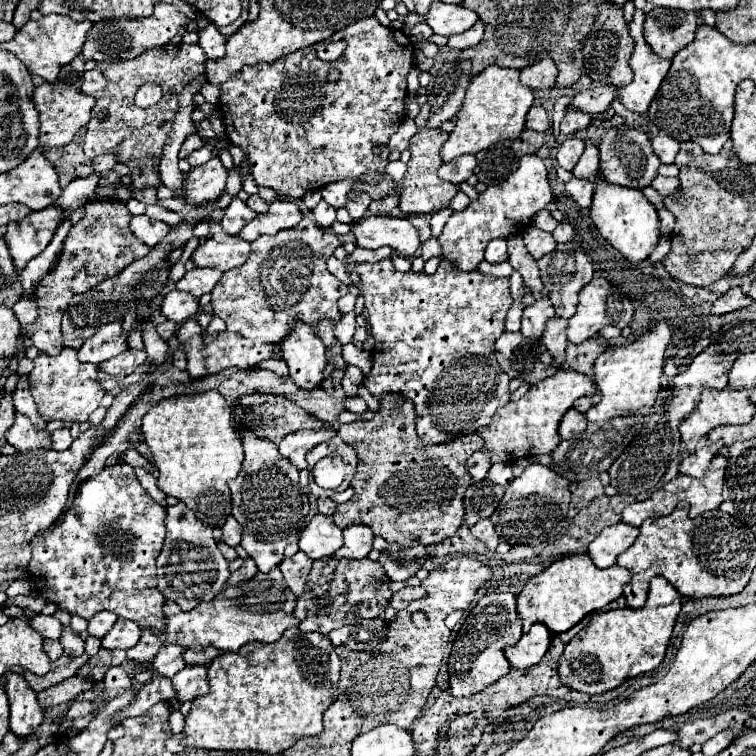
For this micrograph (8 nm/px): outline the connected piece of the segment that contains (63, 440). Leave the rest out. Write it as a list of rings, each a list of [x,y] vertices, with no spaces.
[[[61,429],[61,431],[51,433],[51,441],[53,441],[53,449],[55,451],[63,451],[73,443],[73,437],[71,437],[69,429]]]

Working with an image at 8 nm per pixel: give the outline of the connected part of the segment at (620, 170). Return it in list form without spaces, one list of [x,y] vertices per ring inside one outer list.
[[[611,127],[599,139],[599,171],[601,177],[611,185],[643,189],[649,187],[651,181],[657,177],[657,169],[661,165],[659,157],[651,149],[651,139],[645,131],[629,129],[629,127]]]

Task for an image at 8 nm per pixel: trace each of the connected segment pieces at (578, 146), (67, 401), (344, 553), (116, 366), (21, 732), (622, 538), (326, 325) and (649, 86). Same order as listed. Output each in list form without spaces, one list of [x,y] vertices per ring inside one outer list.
[[[569,137],[565,143],[561,143],[561,147],[557,151],[559,167],[563,167],[565,171],[571,171],[577,165],[583,151],[585,151],[585,143],[579,137]]]
[[[63,349],[59,355],[51,357],[45,353],[39,353],[33,359],[35,367],[29,373],[31,381],[31,395],[37,403],[39,415],[49,423],[55,419],[71,421],[71,423],[83,423],[87,417],[99,407],[105,389],[97,385],[97,367],[79,363],[75,349]]]
[[[351,525],[343,529],[343,537],[345,537],[345,543],[335,553],[337,559],[365,559],[373,549],[375,535],[365,525]]]
[[[127,349],[123,355],[113,357],[109,361],[103,361],[99,369],[109,375],[131,375],[139,365],[145,363],[145,351]]]
[[[19,673],[7,675],[5,693],[11,705],[11,731],[17,737],[33,735],[43,723],[43,709],[37,703],[37,693]]]
[[[617,523],[611,525],[607,529],[603,529],[603,533],[591,541],[589,545],[589,555],[595,561],[597,567],[605,569],[617,563],[617,557],[639,537],[639,529],[631,527],[627,523]]]
[[[319,321],[319,325],[317,325],[317,333],[326,348],[332,347],[334,345],[336,338],[334,336],[334,325],[332,321]]]
[[[635,11],[635,19],[629,25],[629,35],[635,41],[635,51],[629,59],[629,67],[633,69],[633,81],[619,89],[619,99],[629,111],[647,113],[651,99],[655,97],[663,77],[667,75],[671,61],[653,53],[643,37],[643,11]]]

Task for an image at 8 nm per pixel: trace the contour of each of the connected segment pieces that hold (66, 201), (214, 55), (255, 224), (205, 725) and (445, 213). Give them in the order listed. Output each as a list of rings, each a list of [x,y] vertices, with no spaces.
[[[97,171],[91,173],[87,179],[75,179],[69,187],[63,189],[61,197],[57,199],[59,201],[59,207],[61,209],[67,209],[69,215],[73,215],[77,207],[81,207],[83,203],[89,201],[89,197],[93,195],[95,187],[99,185],[99,179],[101,179],[101,175]]]
[[[211,23],[205,29],[201,29],[199,47],[205,51],[207,59],[211,59],[211,61],[225,57],[225,37]]]
[[[273,201],[269,213],[257,215],[243,227],[239,237],[245,241],[255,241],[261,235],[275,235],[281,229],[293,229],[299,225],[301,219],[303,213],[293,201]]]
[[[285,633],[275,643],[251,641],[235,653],[215,657],[207,669],[207,683],[209,693],[191,703],[191,711],[185,717],[185,737],[181,743],[195,749],[257,751],[265,755],[279,755],[293,747],[301,737],[317,735],[323,729],[323,713],[339,697],[339,657],[327,635],[299,633],[289,637]]]
[[[447,207],[447,209],[441,209],[439,213],[433,213],[433,217],[431,217],[431,229],[433,229],[433,235],[435,237],[439,237],[441,235],[441,231],[443,231],[443,227],[445,227],[445,223],[447,223],[447,219],[449,219],[449,215],[451,215],[453,211]]]

